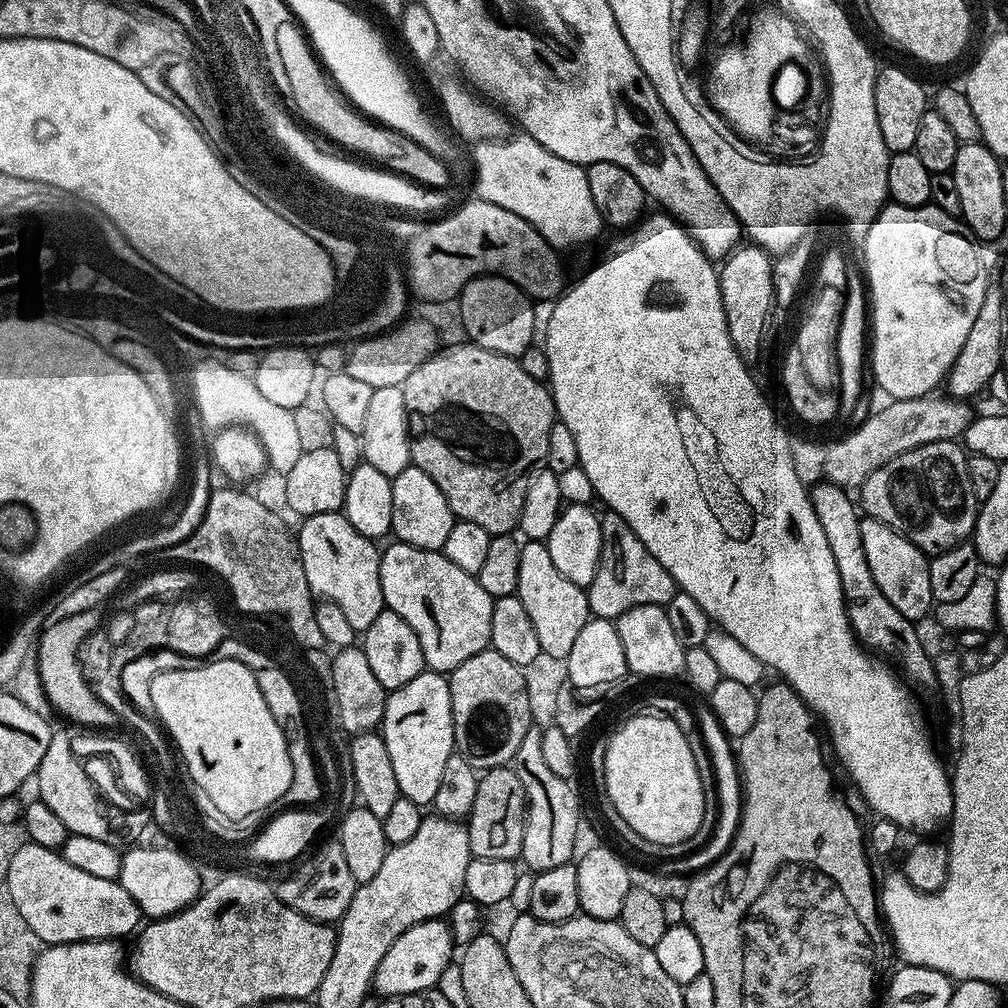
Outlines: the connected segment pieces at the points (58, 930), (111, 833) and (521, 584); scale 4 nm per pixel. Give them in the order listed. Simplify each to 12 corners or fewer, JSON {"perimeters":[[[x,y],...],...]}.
{"perimeters":[[[31,842],[8,889],[48,946],[120,940],[142,924],[119,880]],[[53,731],[34,784],[73,836],[132,846],[150,825],[147,807],[100,808],[100,796]],[[521,543],[518,586],[540,651],[567,661],[588,594],[547,543]]]}

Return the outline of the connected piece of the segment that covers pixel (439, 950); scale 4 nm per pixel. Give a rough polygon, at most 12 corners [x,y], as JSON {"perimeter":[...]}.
{"perimeter":[[447,919],[410,926],[376,971],[386,997],[437,987],[453,963]]}

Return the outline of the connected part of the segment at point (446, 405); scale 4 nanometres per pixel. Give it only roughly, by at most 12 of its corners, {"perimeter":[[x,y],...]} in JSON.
{"perimeter":[[441,347],[402,386],[456,520],[520,522],[556,403],[517,357]]}

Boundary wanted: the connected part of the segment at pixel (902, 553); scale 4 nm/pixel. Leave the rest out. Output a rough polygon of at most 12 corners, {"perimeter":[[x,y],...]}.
{"perimeter":[[881,520],[860,521],[870,574],[920,622],[934,608],[929,557]]}

